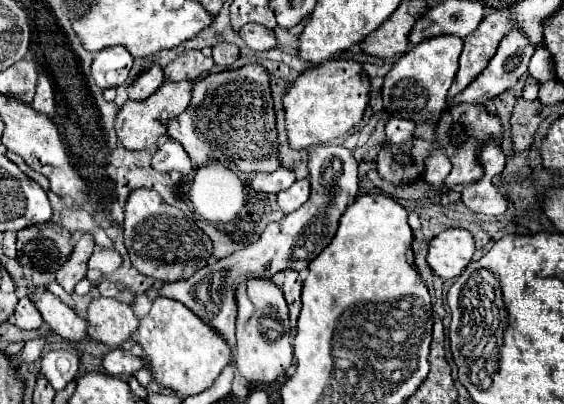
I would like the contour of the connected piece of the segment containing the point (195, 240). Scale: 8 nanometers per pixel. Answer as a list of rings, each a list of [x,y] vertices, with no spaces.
[[[133,190],[125,204],[125,246],[129,250],[131,264],[145,276],[161,282],[185,280],[203,266],[207,266],[213,244],[211,238],[191,220],[185,212],[169,206],[153,190]]]

